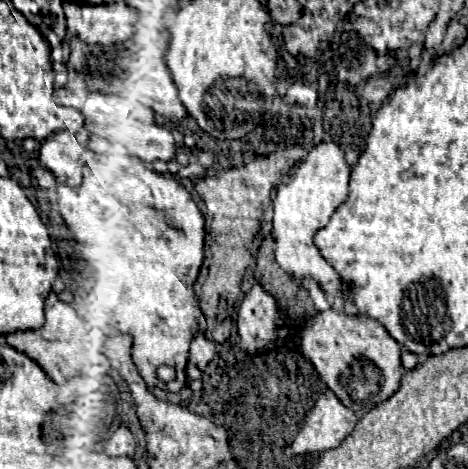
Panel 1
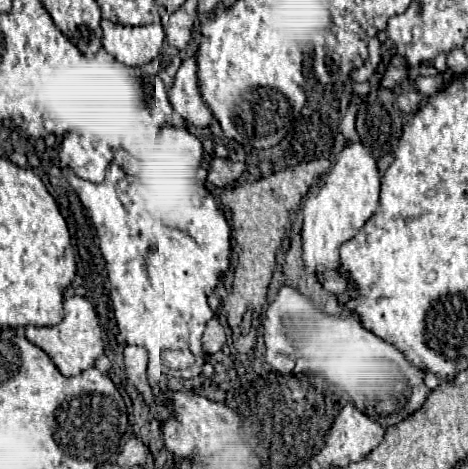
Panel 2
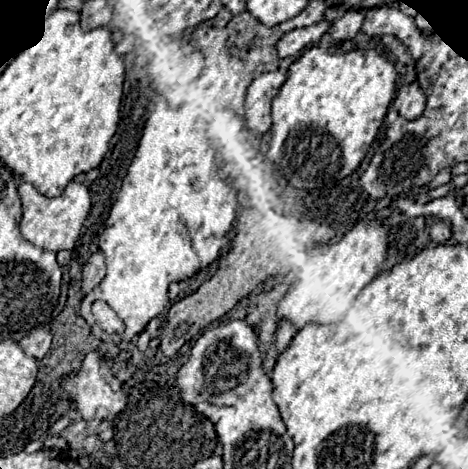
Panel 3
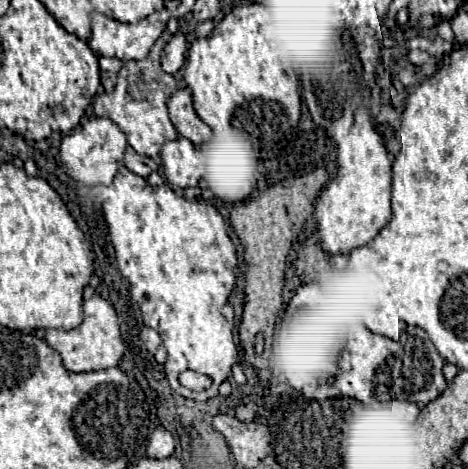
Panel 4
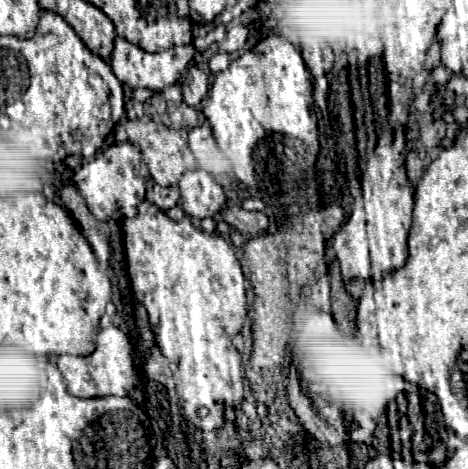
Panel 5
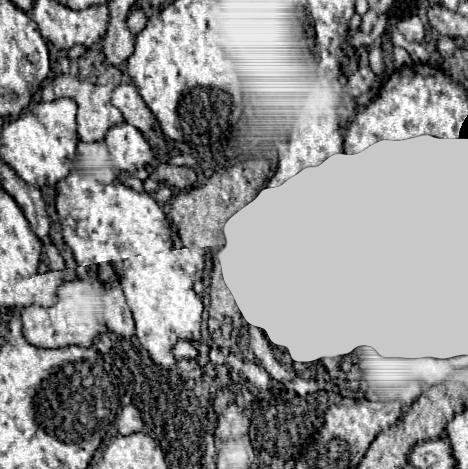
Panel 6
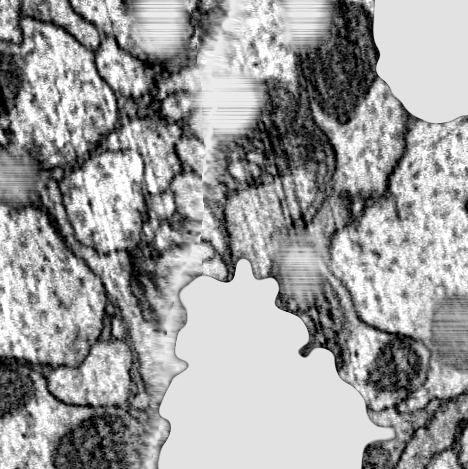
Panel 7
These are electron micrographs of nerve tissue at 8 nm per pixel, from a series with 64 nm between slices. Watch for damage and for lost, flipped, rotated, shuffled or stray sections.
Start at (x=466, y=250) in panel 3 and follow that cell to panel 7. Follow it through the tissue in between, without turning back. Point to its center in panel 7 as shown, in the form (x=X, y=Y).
(x=449, y=257)

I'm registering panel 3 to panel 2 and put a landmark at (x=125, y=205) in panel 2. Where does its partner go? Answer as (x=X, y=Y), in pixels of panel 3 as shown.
(x=178, y=140)

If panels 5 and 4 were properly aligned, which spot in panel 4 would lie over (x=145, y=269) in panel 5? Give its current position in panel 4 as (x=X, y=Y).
(x=128, y=239)

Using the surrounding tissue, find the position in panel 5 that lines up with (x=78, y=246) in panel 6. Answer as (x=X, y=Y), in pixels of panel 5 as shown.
(x=147, y=288)

